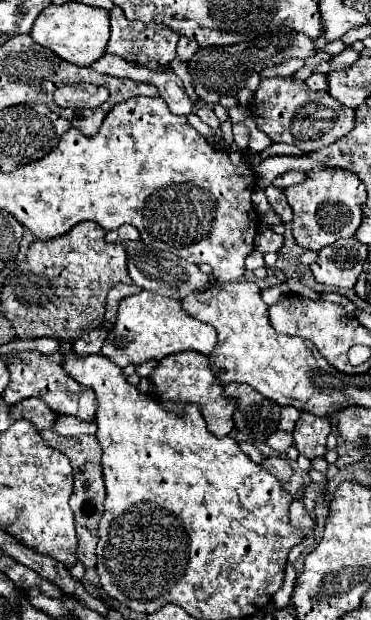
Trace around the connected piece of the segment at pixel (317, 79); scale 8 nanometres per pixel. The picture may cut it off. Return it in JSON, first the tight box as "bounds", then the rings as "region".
{"bounds":[305,72,329,90],"region":[[[313,72],[305,84],[309,84],[311,90],[329,90],[329,84],[327,84],[327,76],[325,74],[319,74],[319,72]]]}

